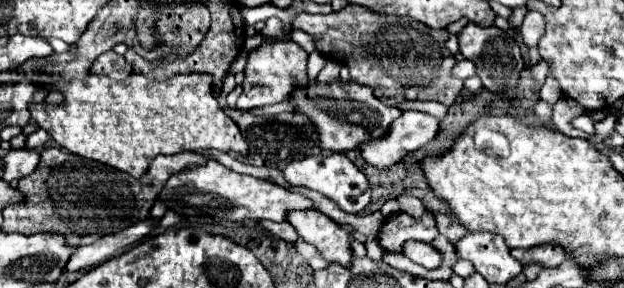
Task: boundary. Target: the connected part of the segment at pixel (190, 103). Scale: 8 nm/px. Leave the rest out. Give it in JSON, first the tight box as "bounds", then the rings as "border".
{"bounds":[29,73,247,177],"border":[[[131,73],[125,81],[113,81],[105,85],[89,85],[83,80],[51,83],[53,91],[63,95],[61,103],[33,103],[29,105],[31,117],[37,121],[41,129],[45,129],[63,149],[73,155],[93,159],[105,165],[111,165],[119,171],[125,171],[133,177],[141,177],[153,157],[159,153],[173,155],[181,151],[195,149],[219,149],[219,151],[237,151],[247,153],[247,143],[239,131],[239,127],[219,109],[217,99],[211,93],[211,77],[205,73],[187,73],[173,75],[165,81],[151,81],[145,75]]]}

